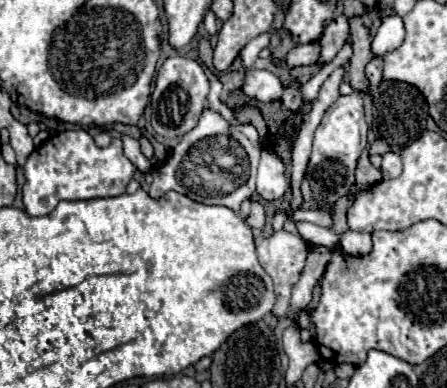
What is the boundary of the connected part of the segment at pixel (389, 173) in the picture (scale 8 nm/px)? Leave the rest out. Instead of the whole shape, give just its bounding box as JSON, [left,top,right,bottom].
[382,152,402,180]

